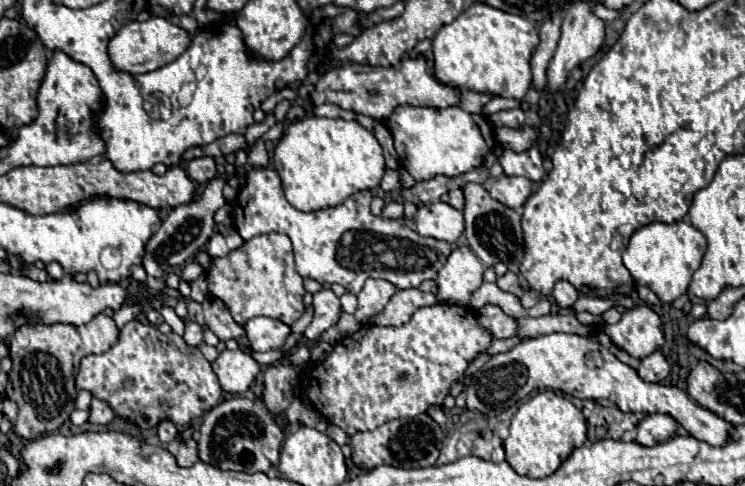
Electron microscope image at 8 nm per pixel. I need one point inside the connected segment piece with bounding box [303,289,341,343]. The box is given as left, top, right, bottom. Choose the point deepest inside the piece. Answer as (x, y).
(327, 307)

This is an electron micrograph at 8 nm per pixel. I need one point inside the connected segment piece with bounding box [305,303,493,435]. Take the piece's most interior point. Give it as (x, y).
(383, 373)

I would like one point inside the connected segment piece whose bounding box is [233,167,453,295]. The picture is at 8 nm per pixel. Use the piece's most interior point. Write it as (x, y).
(345, 244)

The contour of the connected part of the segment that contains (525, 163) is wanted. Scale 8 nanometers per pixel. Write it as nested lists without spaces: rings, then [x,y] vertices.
[[[535,145],[531,149],[527,149],[525,153],[515,153],[515,151],[507,149],[499,157],[499,163],[503,165],[505,175],[521,175],[521,177],[527,177],[535,183],[539,183],[545,177],[543,159],[541,159],[541,153]]]

